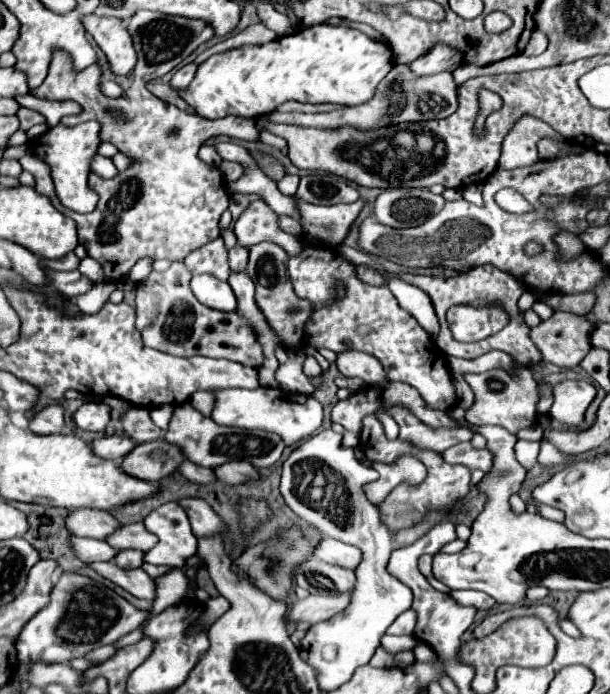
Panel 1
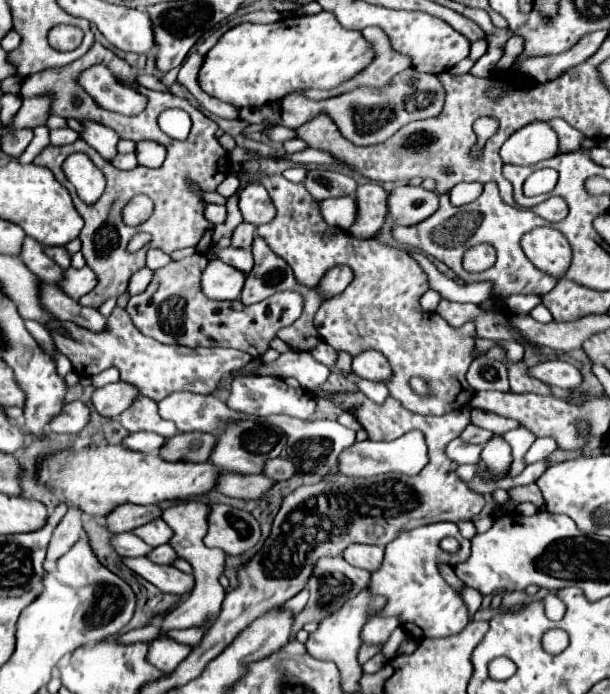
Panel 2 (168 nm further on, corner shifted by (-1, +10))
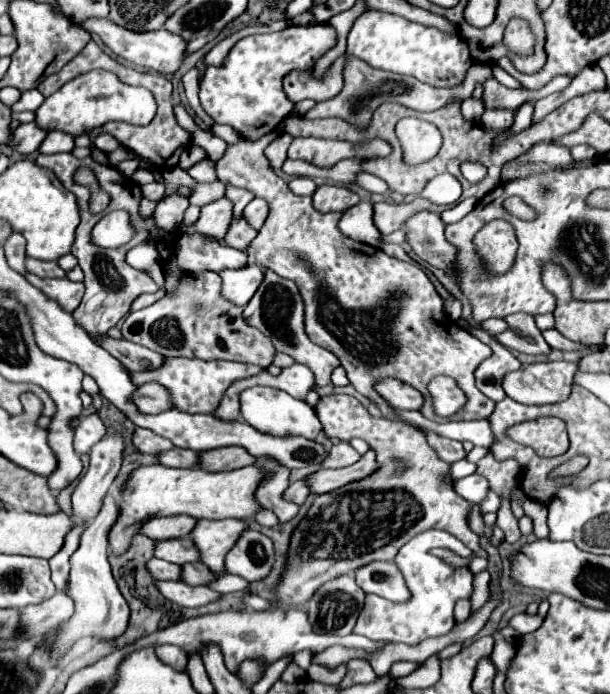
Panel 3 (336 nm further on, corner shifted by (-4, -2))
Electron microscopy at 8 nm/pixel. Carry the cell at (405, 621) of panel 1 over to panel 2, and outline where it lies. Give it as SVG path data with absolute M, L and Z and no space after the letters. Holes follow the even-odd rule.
M372 618L368 624L364 624L364 628L360 632L362 644L382 646L398 626L400 624L394 618Z

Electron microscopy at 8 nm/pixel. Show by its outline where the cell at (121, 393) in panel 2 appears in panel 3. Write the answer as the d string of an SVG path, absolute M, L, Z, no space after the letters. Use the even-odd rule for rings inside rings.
M155 382L139 386L133 392L131 402L137 404L137 410L139 412L145 412L145 414L157 414L157 412L163 412L163 410L169 410L171 408L169 392L163 386L155 384Z

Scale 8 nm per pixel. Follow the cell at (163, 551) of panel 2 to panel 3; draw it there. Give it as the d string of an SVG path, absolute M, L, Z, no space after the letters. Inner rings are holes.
M193 562L193 564L183 564L181 566L181 580L189 586L199 586L199 584L207 584L211 580L215 580L217 576L205 568L201 562Z

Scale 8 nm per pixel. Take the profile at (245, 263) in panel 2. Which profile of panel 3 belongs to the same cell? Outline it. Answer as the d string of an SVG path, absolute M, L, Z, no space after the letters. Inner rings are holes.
M183 234L177 240L177 266L181 270L227 270L227 268L245 268L247 252L235 250L225 242L215 242L203 234Z

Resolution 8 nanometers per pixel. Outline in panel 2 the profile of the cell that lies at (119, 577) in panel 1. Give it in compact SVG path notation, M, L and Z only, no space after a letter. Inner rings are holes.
M124 558L124 564L130 570L134 570L136 574L140 574L142 578L146 578L148 582L152 582L162 592L182 596L182 594L190 594L194 590L194 584L192 584L194 576L180 572L174 566L162 566L148 558Z

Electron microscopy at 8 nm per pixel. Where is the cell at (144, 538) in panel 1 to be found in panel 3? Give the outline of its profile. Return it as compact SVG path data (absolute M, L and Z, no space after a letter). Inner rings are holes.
M187 536L171 538L171 540L159 540L153 556L167 560L167 562L173 562L173 564L185 564L185 562L197 562L199 560L199 552Z

